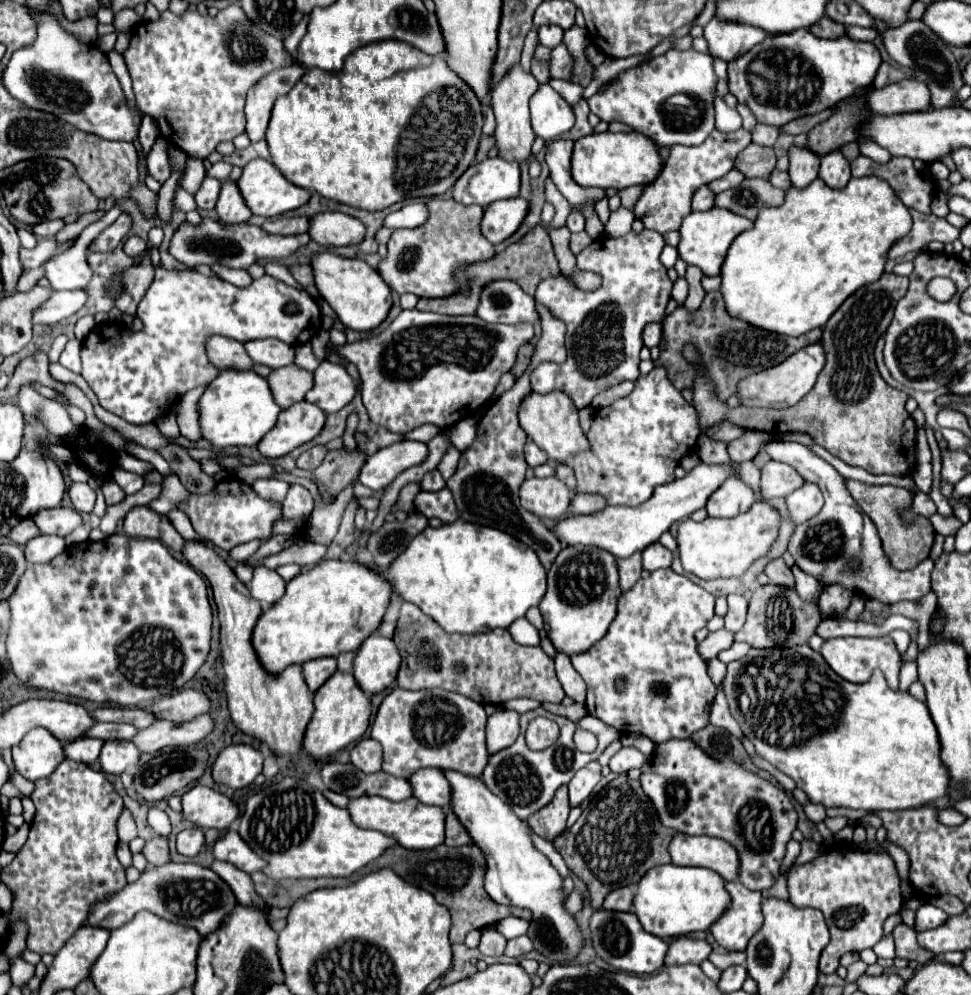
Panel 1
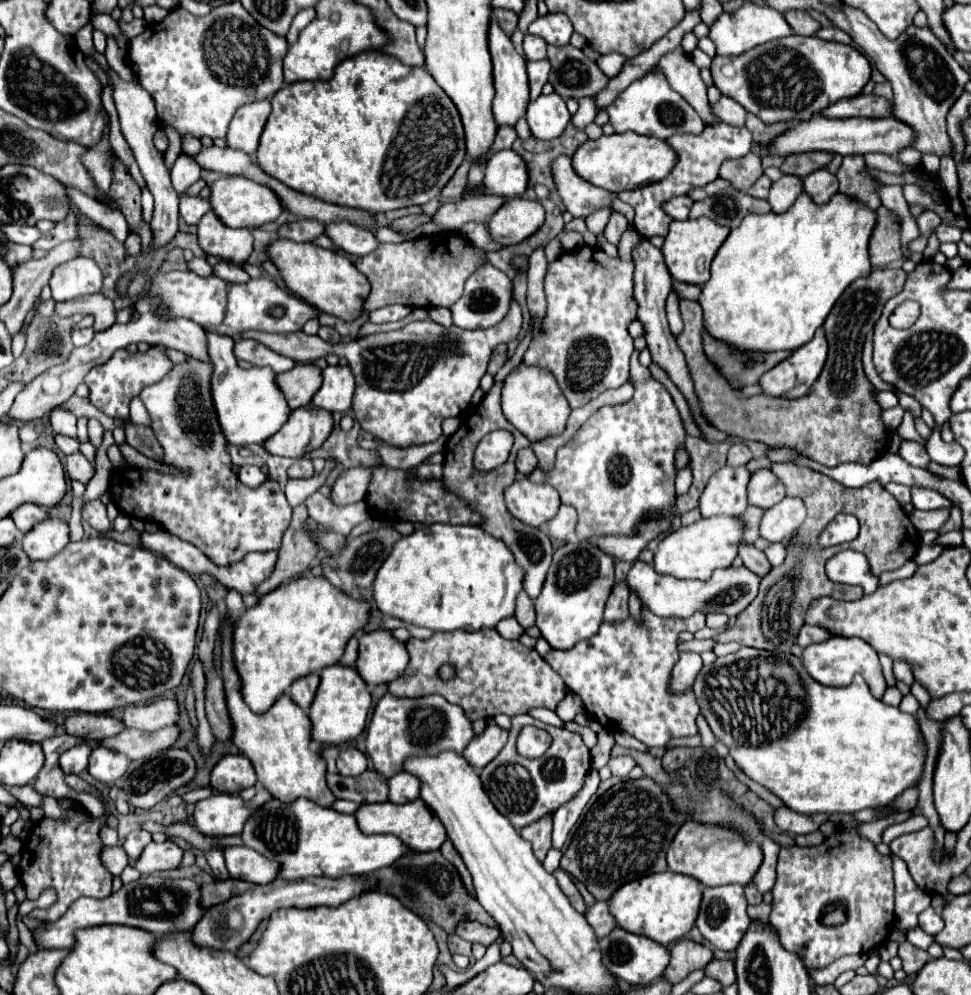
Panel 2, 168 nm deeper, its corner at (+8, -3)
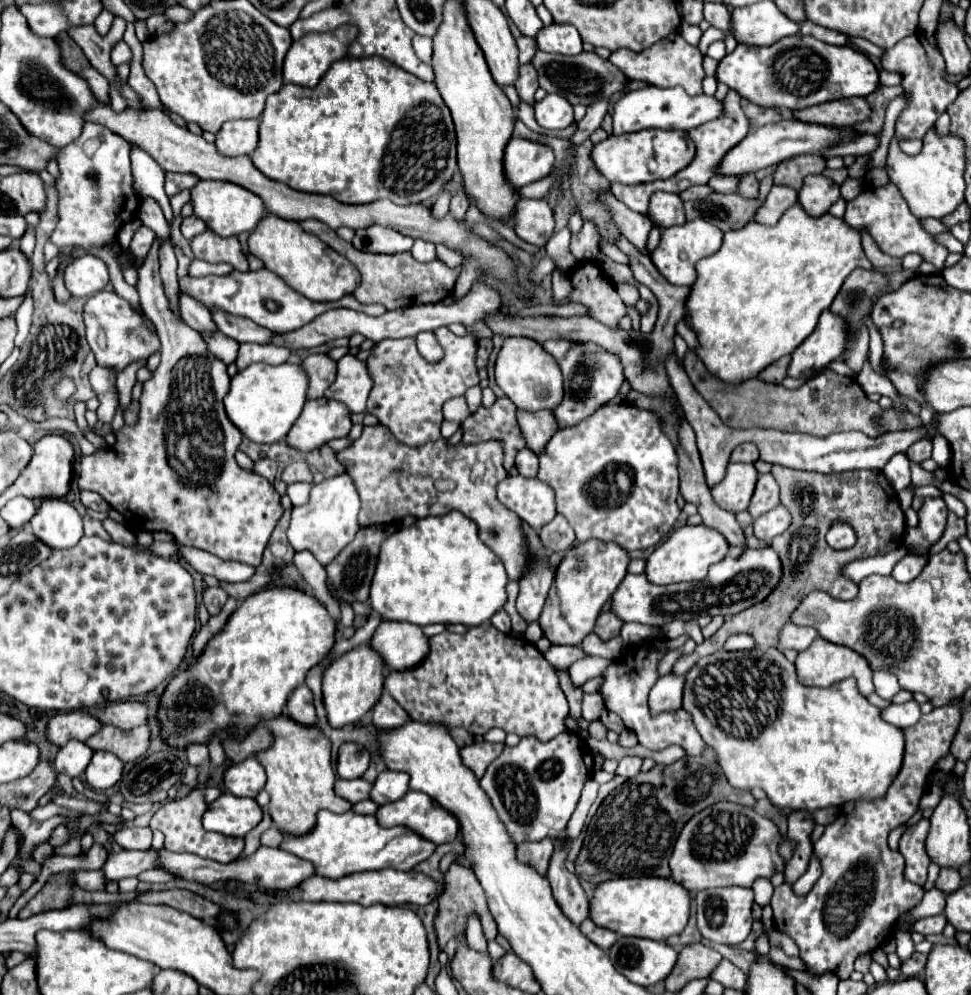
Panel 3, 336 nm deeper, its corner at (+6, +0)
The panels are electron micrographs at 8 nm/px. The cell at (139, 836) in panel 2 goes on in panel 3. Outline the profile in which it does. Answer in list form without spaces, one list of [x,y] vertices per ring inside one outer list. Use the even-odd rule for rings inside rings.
[[[122,828],[114,834],[114,842],[118,842],[124,850],[146,850],[152,842],[150,828]]]

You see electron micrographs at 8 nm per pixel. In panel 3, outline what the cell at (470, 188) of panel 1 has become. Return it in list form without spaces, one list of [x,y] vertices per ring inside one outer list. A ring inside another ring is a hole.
[[[512,138],[504,152],[504,176],[520,188],[546,178],[554,168],[554,154],[548,146],[524,138]]]

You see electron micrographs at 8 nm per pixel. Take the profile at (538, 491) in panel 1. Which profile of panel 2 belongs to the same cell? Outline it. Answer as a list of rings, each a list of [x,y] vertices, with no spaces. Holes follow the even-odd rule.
[[[530,479],[514,481],[504,491],[508,511],[530,527],[540,527],[556,515],[560,507],[558,491],[548,483],[536,485]]]

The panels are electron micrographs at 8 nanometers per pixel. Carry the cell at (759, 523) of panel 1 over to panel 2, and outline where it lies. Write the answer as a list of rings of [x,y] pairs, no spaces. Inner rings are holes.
[[[710,517],[700,519],[688,527],[664,537],[654,555],[654,571],[660,575],[672,575],[678,579],[700,579],[708,581],[714,569],[724,569],[732,565],[732,559],[738,555],[738,543],[742,541],[744,527],[736,517]]]

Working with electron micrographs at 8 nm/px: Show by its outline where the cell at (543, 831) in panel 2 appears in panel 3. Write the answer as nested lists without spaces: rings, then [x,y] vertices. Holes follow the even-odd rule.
[[[550,838],[540,840],[540,842],[522,842],[518,844],[518,858],[522,862],[532,864],[538,870],[538,874],[544,876],[548,870],[552,850],[554,850],[554,840]]]

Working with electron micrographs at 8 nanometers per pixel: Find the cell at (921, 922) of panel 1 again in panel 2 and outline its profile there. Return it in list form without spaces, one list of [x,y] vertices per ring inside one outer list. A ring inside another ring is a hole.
[[[928,907],[926,911],[922,911],[920,917],[918,917],[918,921],[920,921],[920,929],[926,931],[928,935],[938,935],[942,931],[942,927],[944,927],[942,917],[932,907]]]

